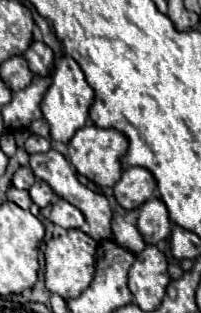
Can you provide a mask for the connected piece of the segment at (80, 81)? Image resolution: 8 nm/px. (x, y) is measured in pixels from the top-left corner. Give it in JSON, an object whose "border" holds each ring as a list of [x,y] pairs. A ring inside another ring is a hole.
{"border":[[[62,54],[56,60],[52,84],[50,84],[50,88],[48,88],[48,92],[44,94],[44,100],[42,100],[42,112],[44,112],[44,118],[50,124],[52,138],[66,144],[78,128],[86,126],[88,124],[88,108],[90,108],[92,100],[94,100],[94,90],[88,86],[84,72],[80,70],[80,66],[76,64],[74,58],[70,58],[68,54]]]}

